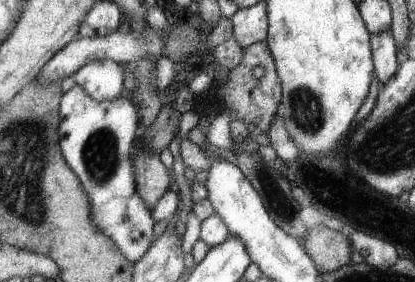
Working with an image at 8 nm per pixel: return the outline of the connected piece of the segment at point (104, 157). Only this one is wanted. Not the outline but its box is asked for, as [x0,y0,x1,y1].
[60,85,154,263]

